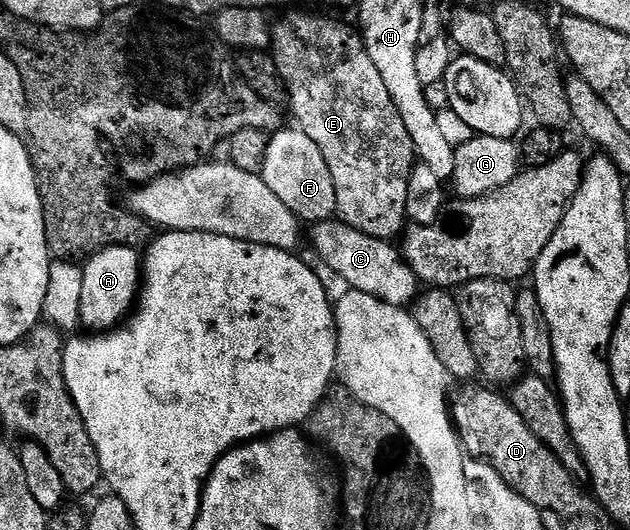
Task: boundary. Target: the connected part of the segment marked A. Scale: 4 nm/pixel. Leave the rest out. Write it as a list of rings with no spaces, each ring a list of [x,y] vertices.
[[[116,245],[93,252],[81,264],[84,277],[80,296],[81,326],[90,333],[105,333],[121,324],[133,312],[142,286],[143,256],[139,248]]]

